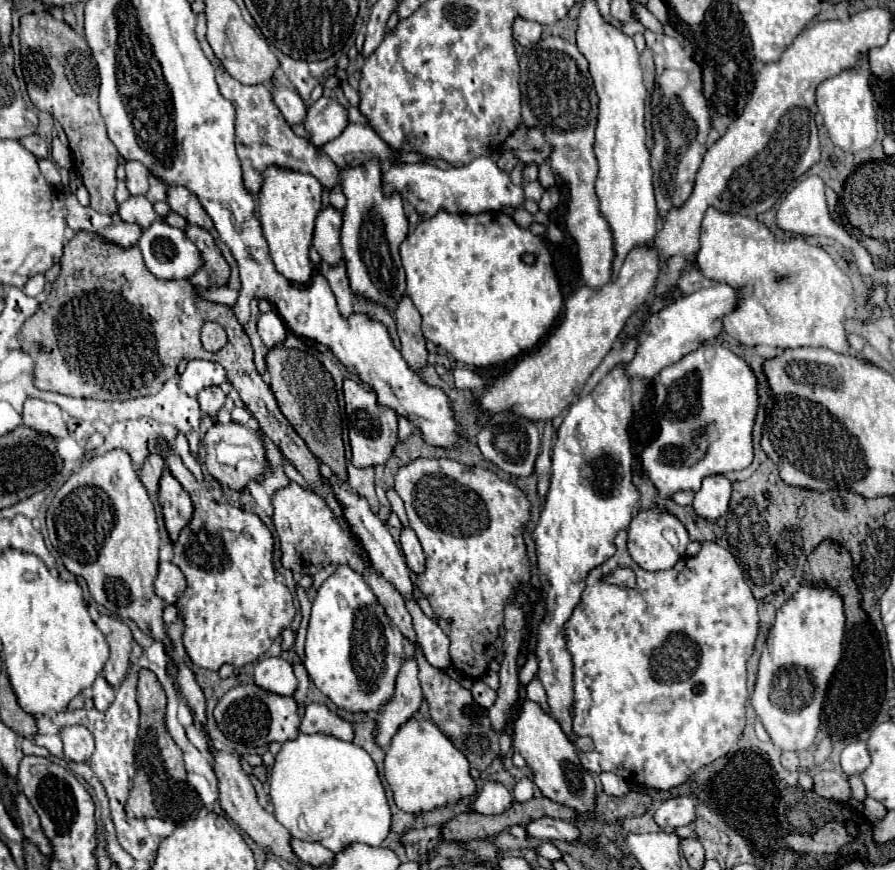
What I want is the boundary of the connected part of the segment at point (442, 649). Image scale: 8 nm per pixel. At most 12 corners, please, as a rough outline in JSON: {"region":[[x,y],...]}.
{"region":[[407,600],[419,648],[427,662],[447,670],[449,638],[415,600]]}

